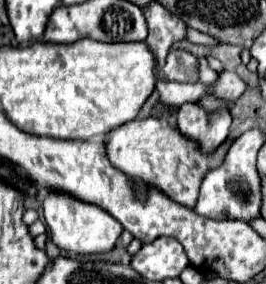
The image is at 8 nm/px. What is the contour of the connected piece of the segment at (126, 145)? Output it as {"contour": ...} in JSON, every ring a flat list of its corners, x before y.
{"contour":[[158,117,128,121,124,127,118,127,106,137,106,149,112,165,158,189,166,189,166,183,202,183,204,175,224,161,230,145,232,139,226,139,214,153,206,155,194,139,182,135,180,129]]}

